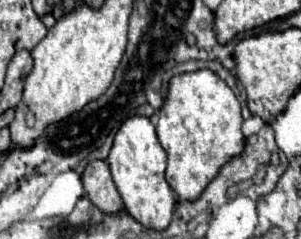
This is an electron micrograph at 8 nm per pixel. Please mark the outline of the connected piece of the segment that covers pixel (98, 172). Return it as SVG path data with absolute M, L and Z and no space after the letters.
M104 160L88 162L88 166L82 172L82 182L84 182L84 190L90 198L90 202L96 204L102 212L114 214L124 208L122 198L112 182L110 168Z

